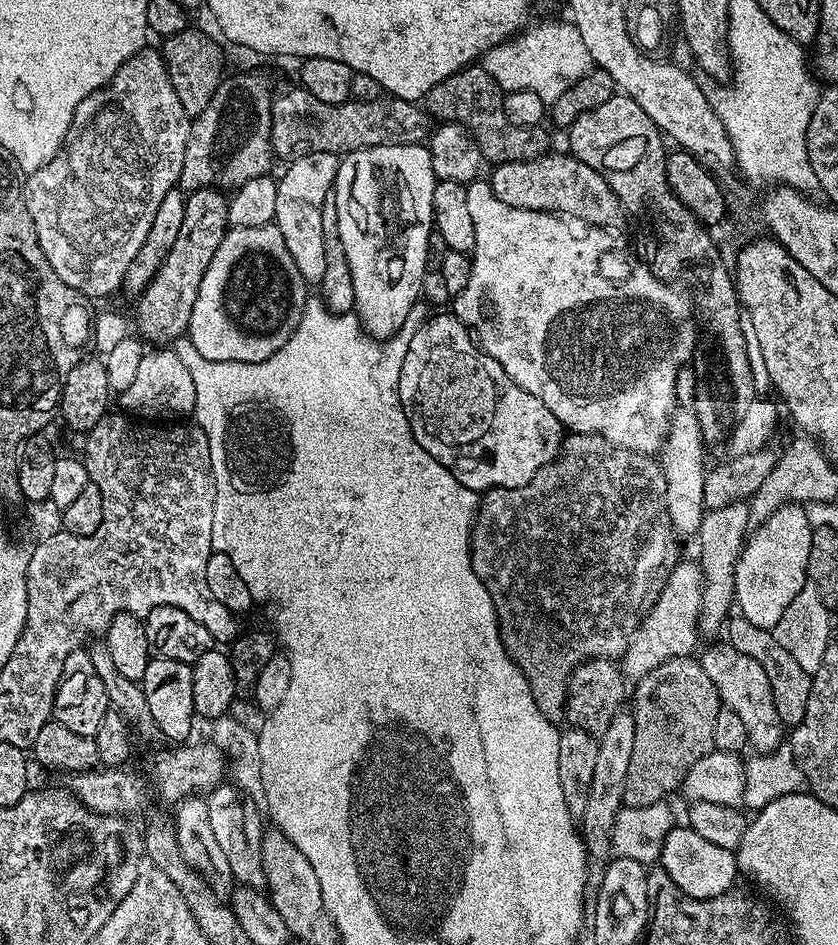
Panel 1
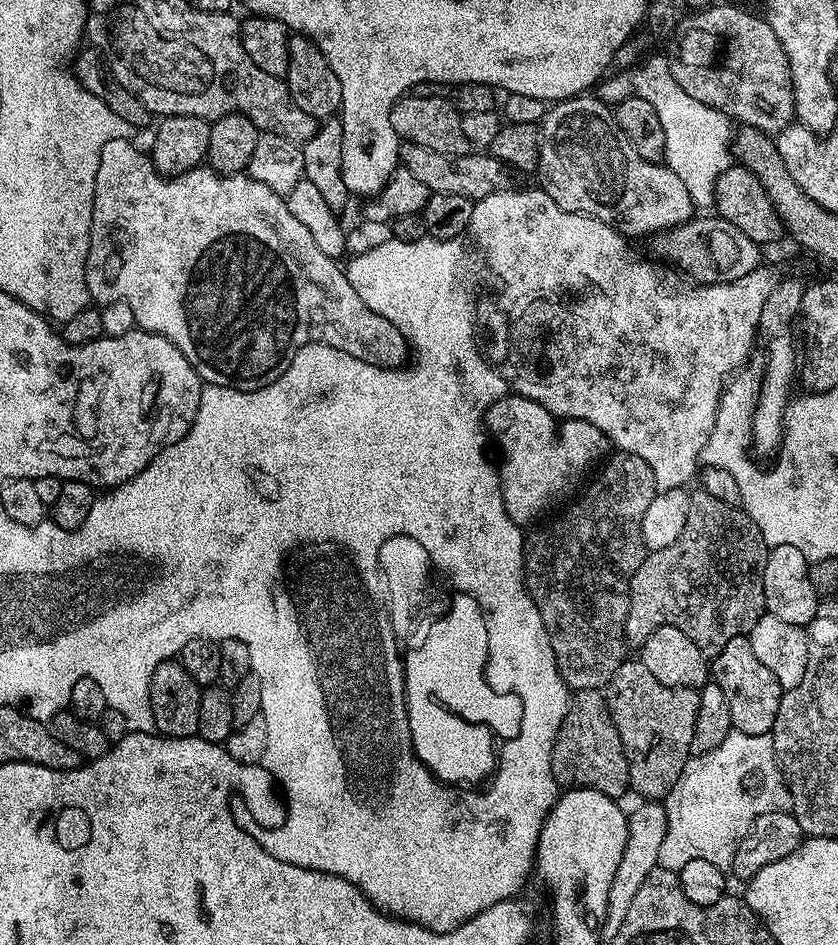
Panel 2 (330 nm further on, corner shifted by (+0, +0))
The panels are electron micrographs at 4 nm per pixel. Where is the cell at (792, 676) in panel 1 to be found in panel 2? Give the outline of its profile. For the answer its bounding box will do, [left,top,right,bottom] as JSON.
[710,636,782,734]

